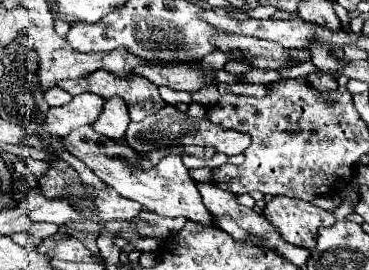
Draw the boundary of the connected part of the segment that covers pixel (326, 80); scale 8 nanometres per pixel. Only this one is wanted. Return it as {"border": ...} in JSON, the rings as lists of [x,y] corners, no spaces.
{"border":[[[312,73],[308,75],[312,87],[322,92],[331,92],[338,88],[336,78],[329,74]]]}

